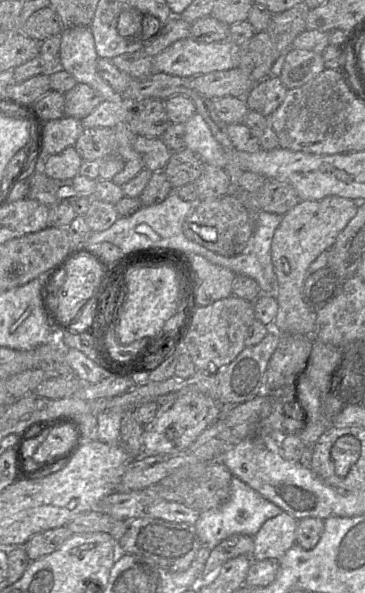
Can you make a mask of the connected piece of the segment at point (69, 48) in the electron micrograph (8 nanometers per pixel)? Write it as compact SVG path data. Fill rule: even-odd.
M89 27L64 28L58 58L61 69L69 72L77 83L93 88L102 100L123 102L124 96L116 92L97 72L98 55Z

